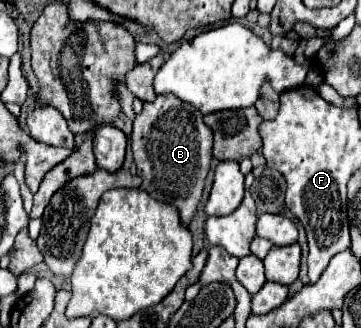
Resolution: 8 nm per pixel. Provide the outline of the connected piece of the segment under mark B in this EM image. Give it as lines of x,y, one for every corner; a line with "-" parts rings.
171,93
157,95
153,103
143,105
143,111
133,121
131,151
137,173
143,179
141,189
153,199
173,205
181,215
181,223
189,227
197,213
213,159
213,131
205,125
203,115

